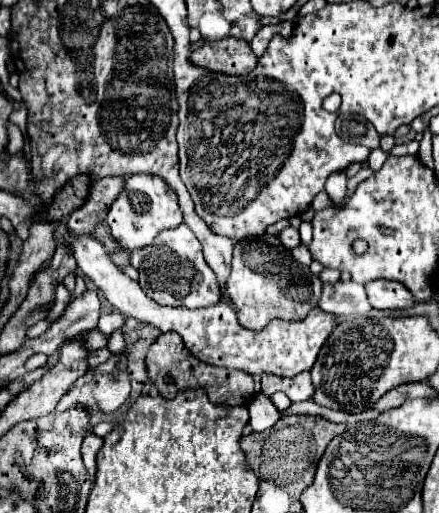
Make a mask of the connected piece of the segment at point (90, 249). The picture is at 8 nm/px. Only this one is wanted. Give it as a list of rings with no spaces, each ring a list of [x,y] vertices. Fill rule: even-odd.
[[[59,223],[55,229],[55,241],[65,245],[75,257],[77,267],[87,279],[105,295],[105,299],[117,307],[125,317],[135,317],[141,323],[151,323],[163,333],[177,331],[183,337],[185,347],[201,361],[225,369],[241,369],[249,375],[279,375],[293,377],[299,371],[311,369],[319,347],[327,341],[327,335],[335,327],[333,315],[323,315],[317,307],[299,323],[269,323],[263,331],[247,331],[235,319],[235,311],[227,301],[219,301],[205,309],[187,309],[187,307],[163,307],[149,299],[137,281],[129,279],[105,253],[103,245],[91,235],[73,235],[65,223]]]

